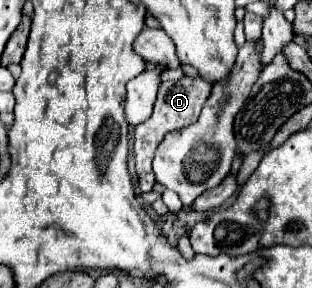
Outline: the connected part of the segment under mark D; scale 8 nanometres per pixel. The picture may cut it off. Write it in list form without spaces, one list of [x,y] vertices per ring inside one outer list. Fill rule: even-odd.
[[[184,76],[176,82],[162,82],[160,84],[152,116],[146,122],[138,124],[136,130],[134,130],[134,162],[136,162],[136,176],[138,176],[140,192],[150,192],[152,186],[154,186],[152,156],[154,156],[156,146],[164,138],[164,134],[170,132],[170,130],[178,130],[178,128],[184,128],[184,126],[192,124],[200,116],[200,110],[202,110],[206,98],[210,96],[210,90],[212,90],[212,86],[206,80],[190,78],[190,76]]]

